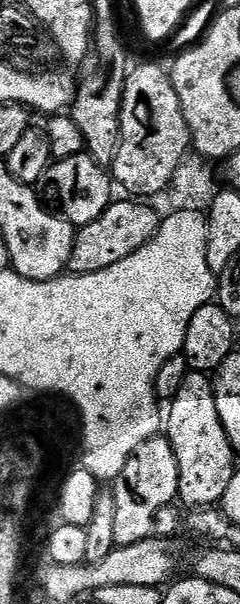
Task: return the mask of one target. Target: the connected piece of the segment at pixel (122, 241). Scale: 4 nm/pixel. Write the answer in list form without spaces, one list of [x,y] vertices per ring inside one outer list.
[[[125,199],[129,201],[114,200],[103,215],[99,215],[97,221],[92,221],[77,229],[77,237],[73,240],[73,250],[69,260],[68,272],[74,273],[94,273],[103,271],[107,267],[112,267],[114,263],[119,263],[127,259],[127,255],[135,255],[143,243],[147,243],[157,233],[158,227],[162,223],[162,218],[157,217],[157,213],[152,209],[152,204],[142,203],[137,199]]]

